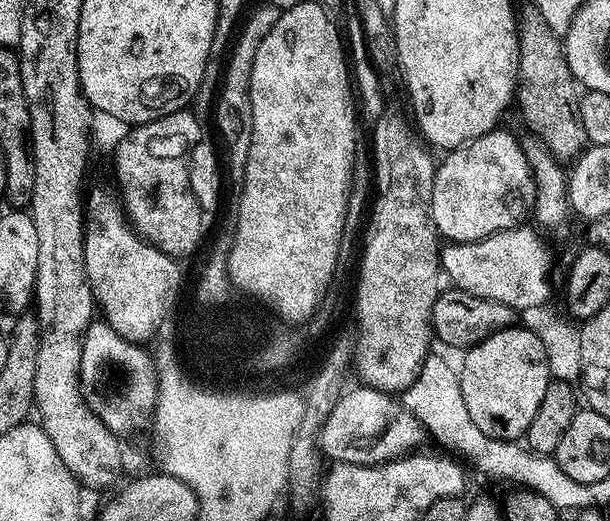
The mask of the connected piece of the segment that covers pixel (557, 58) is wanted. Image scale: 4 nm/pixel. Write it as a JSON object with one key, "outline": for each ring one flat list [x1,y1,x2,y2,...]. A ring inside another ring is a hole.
{"outline":[[528,34,528,38,519,40,524,44,519,44,519,72,517,74,517,91,515,93,516,108,519,108,520,114,525,124,531,132,545,145,545,151,553,159,561,164,568,164,575,161,582,155,588,146,588,137,585,134,585,128,581,126,579,118,579,107,566,98,564,90,581,89,580,82,573,74,569,66,568,58,565,56,563,41,561,37,552,38,553,34]]}

